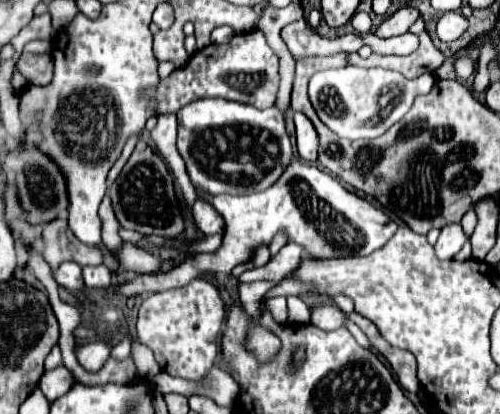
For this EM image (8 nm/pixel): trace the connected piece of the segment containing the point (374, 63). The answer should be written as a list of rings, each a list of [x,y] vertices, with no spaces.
[[[423,31],[421,33],[421,45],[411,55],[397,57],[397,55],[375,55],[373,53],[371,57],[361,59],[357,53],[353,53],[349,63],[359,65],[359,67],[383,67],[383,69],[399,71],[405,77],[419,77],[425,71],[433,73],[443,63],[443,53],[433,45],[427,31]]]

